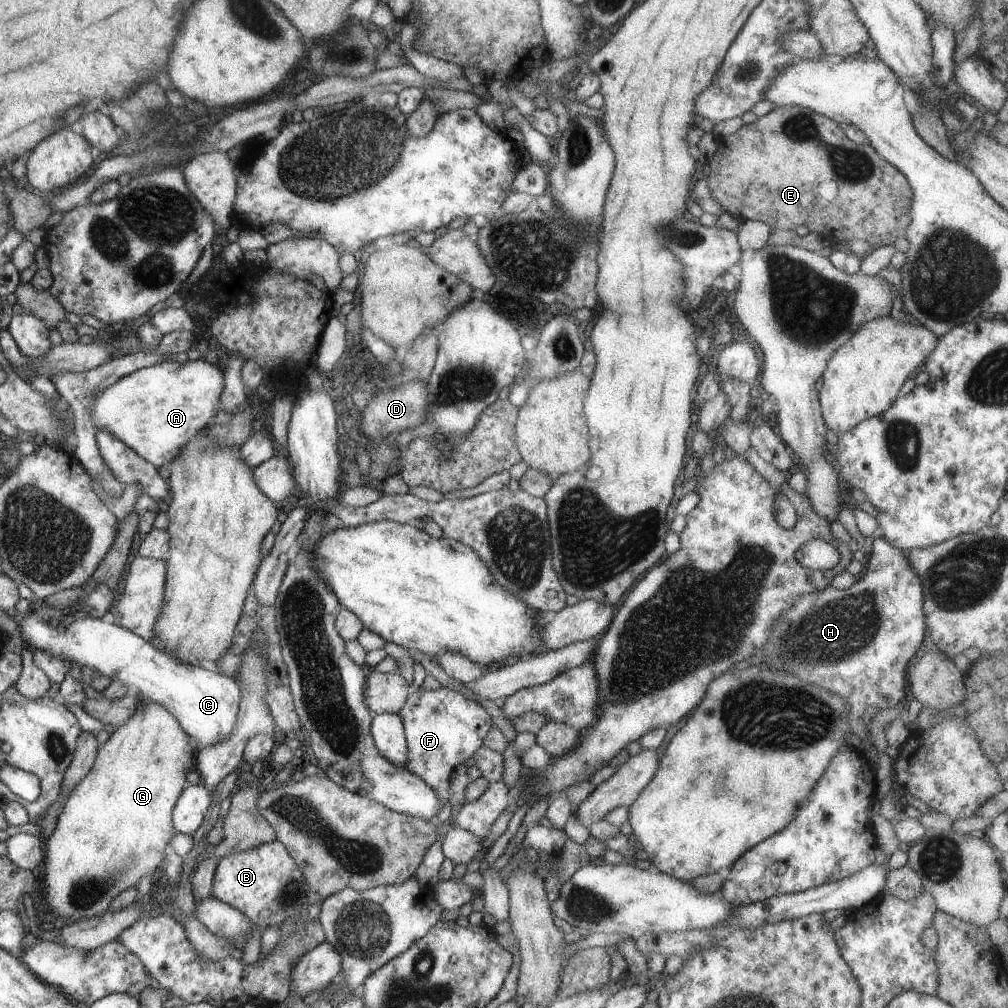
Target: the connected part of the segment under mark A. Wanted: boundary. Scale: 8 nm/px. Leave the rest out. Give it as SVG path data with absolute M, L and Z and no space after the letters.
M203 358L184 363L156 363L130 373L97 393L91 405L92 416L98 431L110 431L159 469L216 421L220 412L217 402L224 387L223 371Z

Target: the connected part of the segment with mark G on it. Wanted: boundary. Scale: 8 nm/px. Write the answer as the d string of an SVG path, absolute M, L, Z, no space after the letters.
M139 695L138 698L139 710L126 723L109 729L110 737L98 747L93 768L71 790L57 818L56 828L46 838L42 902L55 915L70 918L74 923L108 910L116 896L136 887L140 878L152 877L158 870L160 862L166 858L166 846L174 836L174 804L187 786L188 771L196 768L196 749L179 720L160 703Z

